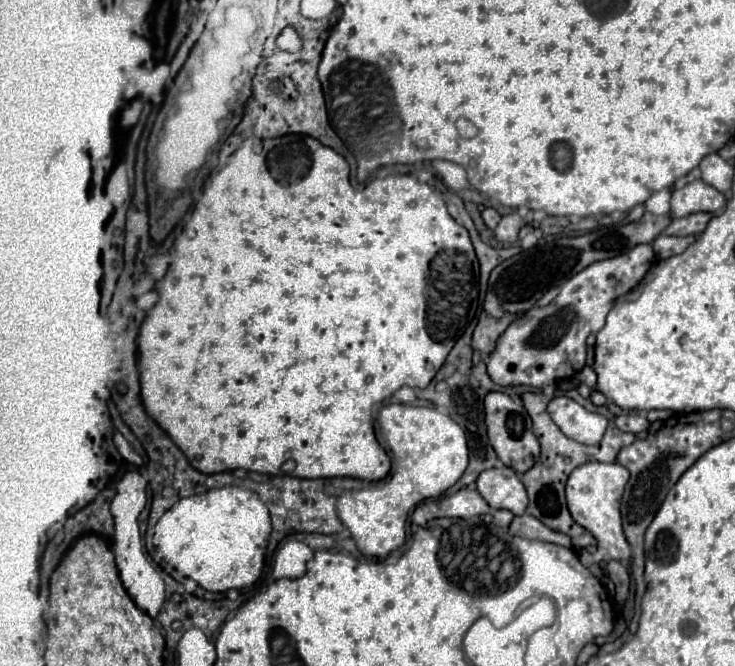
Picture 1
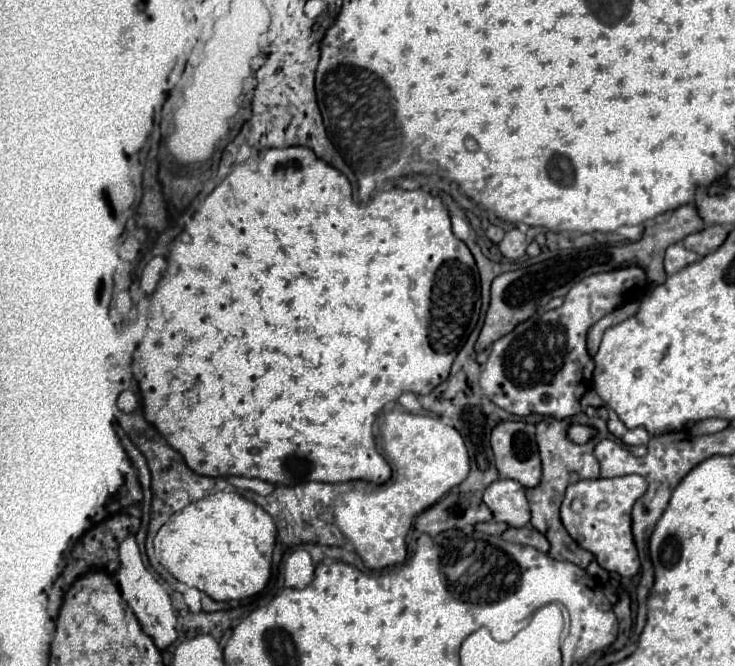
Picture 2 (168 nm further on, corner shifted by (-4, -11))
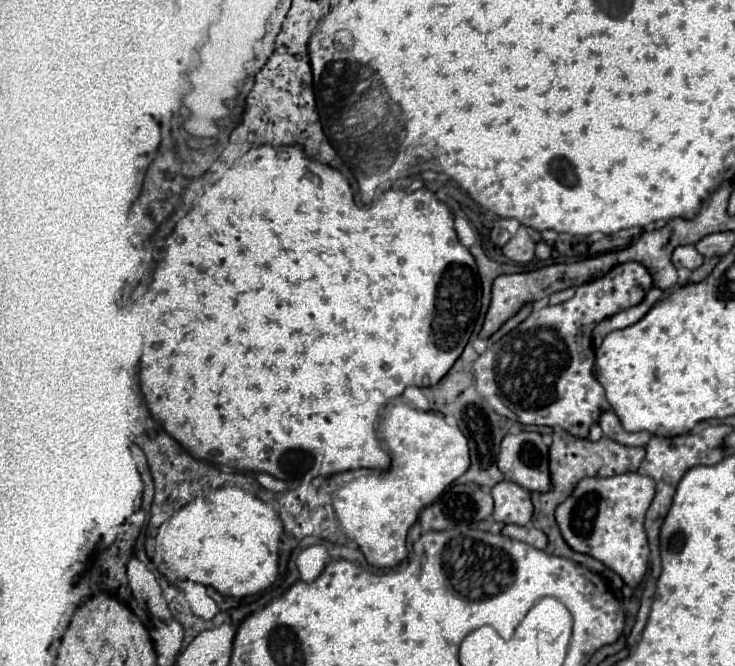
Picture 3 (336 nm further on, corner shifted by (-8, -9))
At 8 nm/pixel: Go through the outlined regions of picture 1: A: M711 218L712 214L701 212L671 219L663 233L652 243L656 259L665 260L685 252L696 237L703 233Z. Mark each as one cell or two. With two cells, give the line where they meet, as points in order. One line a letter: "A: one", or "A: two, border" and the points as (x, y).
A: two, border (662, 233), (678, 236), (694, 234), (696, 236)

